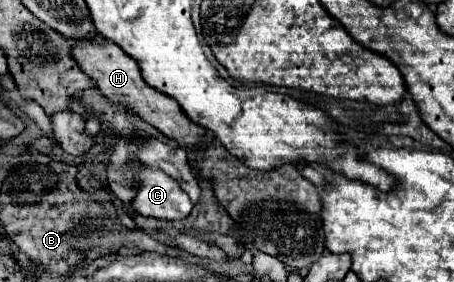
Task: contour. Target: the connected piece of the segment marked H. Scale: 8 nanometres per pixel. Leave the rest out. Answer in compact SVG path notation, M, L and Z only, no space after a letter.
M102 36L88 38L84 42L82 40L72 40L72 42L74 42L74 46L70 50L70 56L76 60L80 70L84 70L84 74L88 74L96 82L98 90L108 100L128 106L132 112L136 112L140 118L150 122L162 134L166 134L168 138L176 138L180 142L180 146L192 148L192 146L196 146L196 142L202 142L202 136L206 134L206 130L202 126L194 124L190 118L186 118L186 114L174 102L174 98L160 94L156 88L148 86L140 74L138 64L128 54L124 54L124 50L120 46L112 44L110 40L106 40Z

